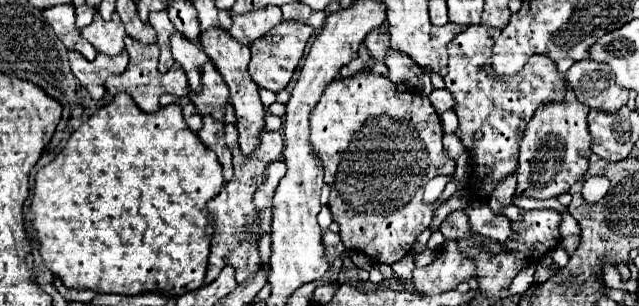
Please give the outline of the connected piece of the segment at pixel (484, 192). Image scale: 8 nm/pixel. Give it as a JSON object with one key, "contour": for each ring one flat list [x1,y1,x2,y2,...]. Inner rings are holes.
{"contour":[[473,24,447,44,449,64,445,88,455,100,455,112,459,118,455,134,469,154,469,188,473,200,479,202,485,202,507,176,515,174,519,142,523,140,527,122,533,118,537,108,549,102,563,102,567,92,567,80,549,56,531,56,523,70,513,78,495,76,491,72,491,46,499,34,501,30,497,28]]}

